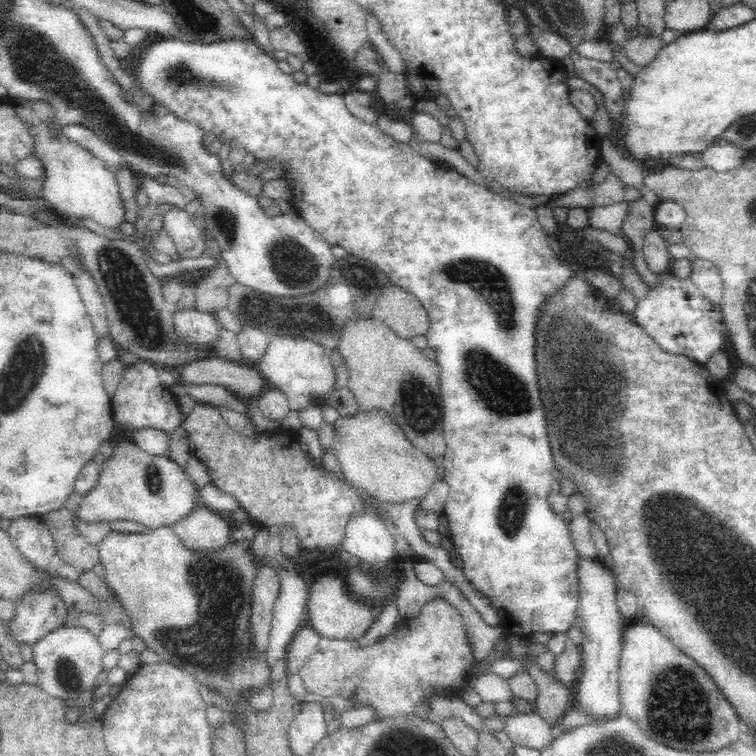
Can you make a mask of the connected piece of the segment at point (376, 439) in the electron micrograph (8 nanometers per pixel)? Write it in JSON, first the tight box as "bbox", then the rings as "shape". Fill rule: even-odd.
{"bbox":[333,408,437,502],"shape":[[[380,408],[340,416],[333,423],[336,430],[334,450],[341,473],[350,483],[360,486],[386,501],[402,502],[424,497],[437,479],[435,460],[409,440],[405,431]]]}

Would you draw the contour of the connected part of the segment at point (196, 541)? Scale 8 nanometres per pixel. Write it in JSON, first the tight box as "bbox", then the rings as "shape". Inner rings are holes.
{"bbox":[171,494,231,549],"shape":[[[200,494],[194,499],[195,505],[190,509],[190,512],[175,520],[171,525],[174,533],[186,544],[186,546],[194,549],[207,549],[207,548],[222,548],[224,544],[228,544],[231,537],[231,520],[226,520],[226,516],[222,511],[212,509],[210,505],[203,502]]]}

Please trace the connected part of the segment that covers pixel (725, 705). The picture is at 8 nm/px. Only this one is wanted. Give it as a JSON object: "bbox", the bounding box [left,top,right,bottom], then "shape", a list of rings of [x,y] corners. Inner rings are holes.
{"bbox":[619,615,740,752],"shape":[[[640,615],[623,625],[619,661],[622,712],[628,720],[638,725],[648,738],[678,750],[698,752],[716,750],[740,739],[740,717],[736,714],[734,705],[724,695],[724,691],[714,682],[714,678],[698,661],[685,655],[682,649],[674,645],[666,633],[662,633],[658,627]]]}

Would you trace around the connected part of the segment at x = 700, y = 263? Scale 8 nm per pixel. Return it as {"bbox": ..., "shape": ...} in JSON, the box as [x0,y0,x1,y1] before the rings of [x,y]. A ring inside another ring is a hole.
{"bbox":[688,253,721,304],"shape":[[[691,253],[689,260],[688,280],[713,304],[719,303],[721,297],[721,280],[714,263]]]}

